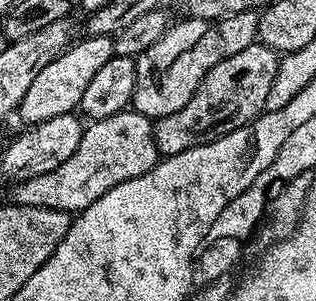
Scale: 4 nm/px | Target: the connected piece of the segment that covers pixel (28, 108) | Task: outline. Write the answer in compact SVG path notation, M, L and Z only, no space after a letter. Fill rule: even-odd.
M83 35L83 40L75 39L59 56L52 58L40 74L36 74L25 92L24 98L18 103L17 119L23 120L23 125L48 122L48 118L60 118L60 114L74 112L84 98L84 90L104 64L114 55L114 37Z

